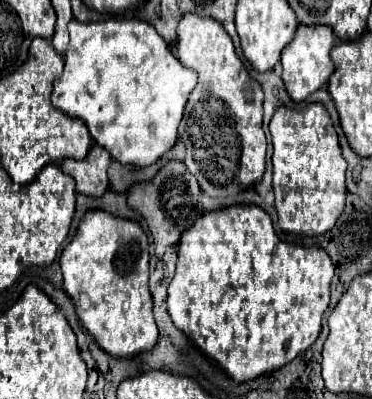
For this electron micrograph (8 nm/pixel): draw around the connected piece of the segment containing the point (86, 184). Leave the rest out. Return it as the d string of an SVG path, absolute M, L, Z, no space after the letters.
M93 145L85 159L81 159L81 161L65 159L61 163L61 169L63 169L63 173L67 173L75 179L77 193L101 197L109 187L109 181L107 181L109 163L111 163L109 151L105 151L99 145Z

